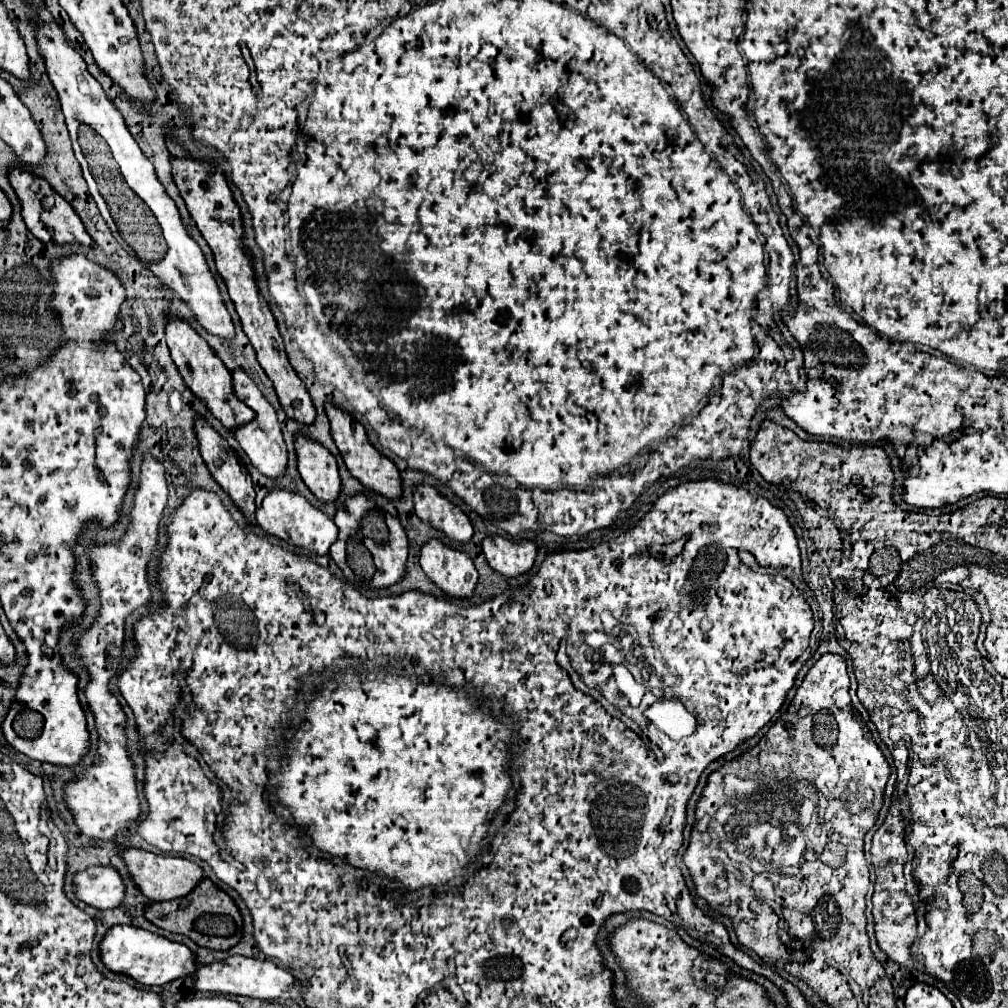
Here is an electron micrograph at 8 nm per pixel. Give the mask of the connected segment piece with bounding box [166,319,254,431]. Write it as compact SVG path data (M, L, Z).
M170 319L168 329L166 329L166 339L168 339L172 359L178 367L184 383L188 385L188 389L208 407L208 411L228 431L234 431L236 427L250 423L254 419L254 411L250 407L246 407L246 403L242 403L232 389L232 373L220 363L220 359L214 355L214 351L208 347L208 343L202 337L198 337L198 333L188 323L182 323L180 319Z

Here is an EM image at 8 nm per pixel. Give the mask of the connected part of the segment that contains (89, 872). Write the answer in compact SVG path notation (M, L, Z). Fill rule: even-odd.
M90 867L74 877L76 897L96 909L120 907L126 897L126 885L114 867Z

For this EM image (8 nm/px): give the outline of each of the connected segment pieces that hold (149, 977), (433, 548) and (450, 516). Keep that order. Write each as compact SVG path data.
M114 925L100 943L100 951L102 961L110 971L124 973L142 985L166 985L176 979L188 977L198 969L196 955L186 945L168 941L162 935L150 933L134 925Z
M430 539L422 547L420 565L446 595L458 599L470 599L474 595L478 571L466 553L450 549L438 539Z
M418 485L414 491L416 515L430 527L442 531L448 539L468 543L474 535L470 519L448 499L436 493L434 487Z

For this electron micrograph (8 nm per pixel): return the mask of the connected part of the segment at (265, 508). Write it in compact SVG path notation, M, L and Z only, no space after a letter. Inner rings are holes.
M274 489L264 497L262 505L256 511L256 521L266 533L276 535L288 545L306 549L308 553L314 553L314 555L328 555L330 545L338 539L338 527L328 515L312 507L302 495L290 493L286 489Z

